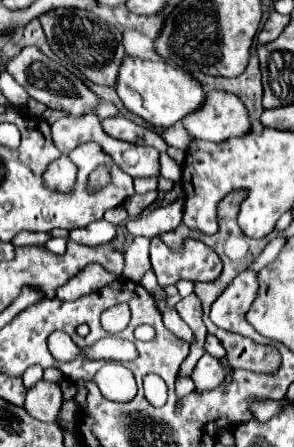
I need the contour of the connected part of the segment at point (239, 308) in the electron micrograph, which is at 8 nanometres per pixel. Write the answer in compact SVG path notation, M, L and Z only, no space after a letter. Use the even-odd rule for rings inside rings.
M246 270L240 276L236 276L234 282L224 290L220 300L212 304L209 317L220 328L238 332L260 344L274 344L272 340L266 340L262 334L258 334L254 326L246 320L246 312L250 310L250 304L256 300L256 296L258 276L256 272Z

